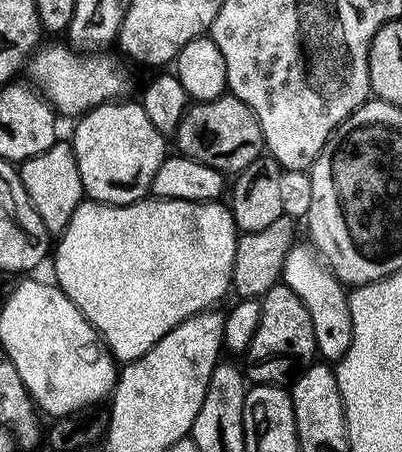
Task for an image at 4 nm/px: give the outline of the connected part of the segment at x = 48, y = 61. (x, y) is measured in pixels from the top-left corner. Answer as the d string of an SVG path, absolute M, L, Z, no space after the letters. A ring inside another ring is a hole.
M41 46L30 60L31 82L61 116L79 117L93 107L101 107L104 103L119 100L123 96L120 94L128 87L128 71L114 56L108 55L112 53L82 54L71 46L63 46Z

